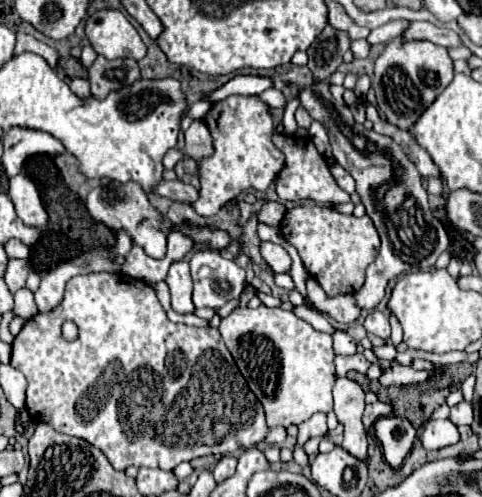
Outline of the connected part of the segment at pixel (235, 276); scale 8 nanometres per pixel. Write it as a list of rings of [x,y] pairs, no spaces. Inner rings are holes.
[[[199,250],[191,256],[191,276],[193,276],[193,304],[197,308],[209,306],[217,310],[229,300],[239,298],[245,286],[245,270],[239,268],[233,260],[223,258],[215,250]]]

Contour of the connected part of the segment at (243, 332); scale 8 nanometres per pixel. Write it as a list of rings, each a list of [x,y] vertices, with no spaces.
[[[237,306],[229,316],[221,318],[219,332],[223,342],[227,344],[231,356],[235,358],[235,364],[239,366],[243,378],[247,380],[251,392],[257,396],[257,400],[265,408],[267,424],[273,426],[289,426],[289,424],[301,424],[307,418],[311,418],[315,412],[331,412],[333,400],[331,400],[331,388],[335,382],[335,366],[333,366],[333,342],[331,334],[317,332],[307,322],[299,320],[293,312],[285,312],[281,308],[247,308]]]

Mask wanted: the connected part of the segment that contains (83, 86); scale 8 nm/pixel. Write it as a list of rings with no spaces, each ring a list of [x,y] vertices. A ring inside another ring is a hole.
[[[73,78],[71,80],[71,90],[79,96],[79,98],[89,98],[91,92],[89,92],[89,82],[85,78]]]

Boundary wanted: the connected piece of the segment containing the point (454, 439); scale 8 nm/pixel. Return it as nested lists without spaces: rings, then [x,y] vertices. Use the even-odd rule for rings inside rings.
[[[429,420],[421,432],[421,444],[427,450],[439,450],[459,442],[459,430],[451,420]]]

